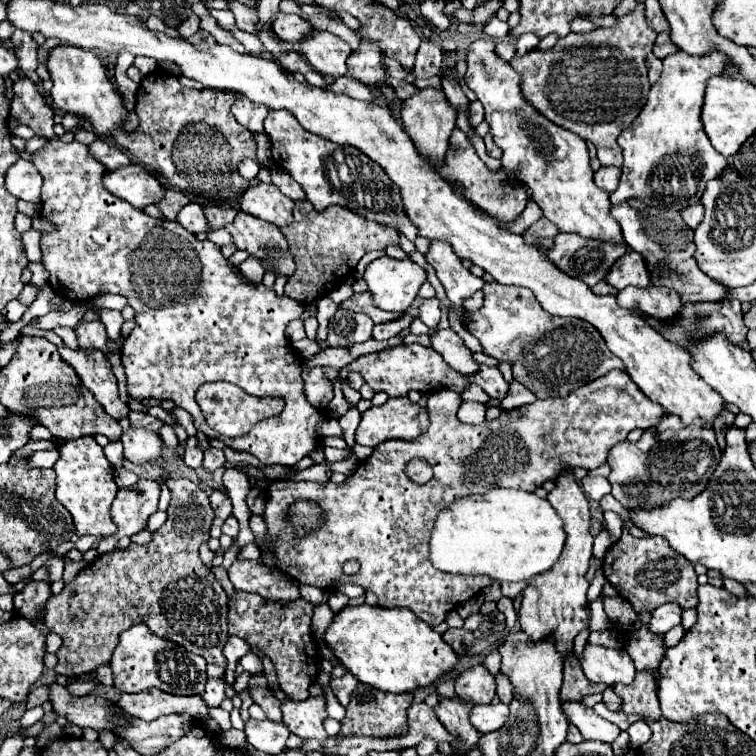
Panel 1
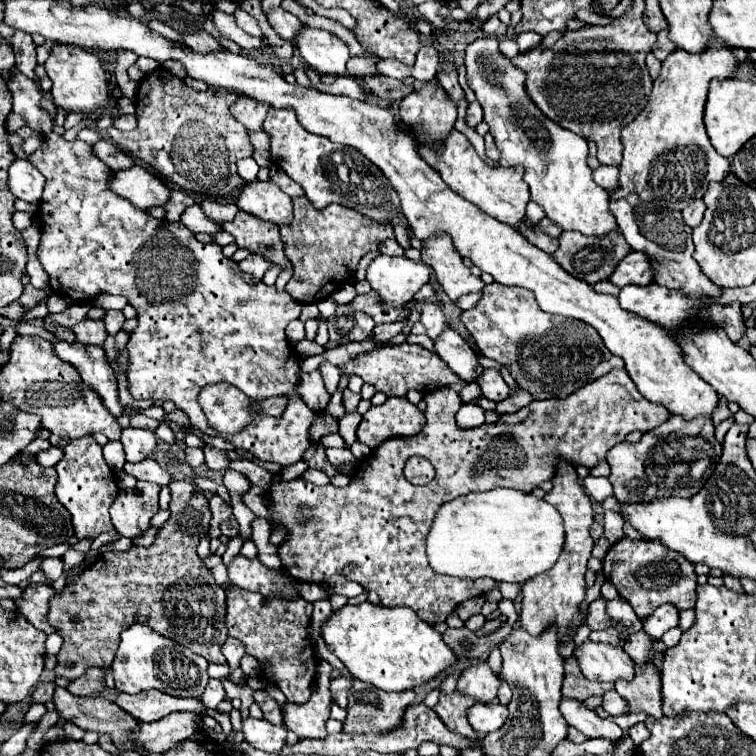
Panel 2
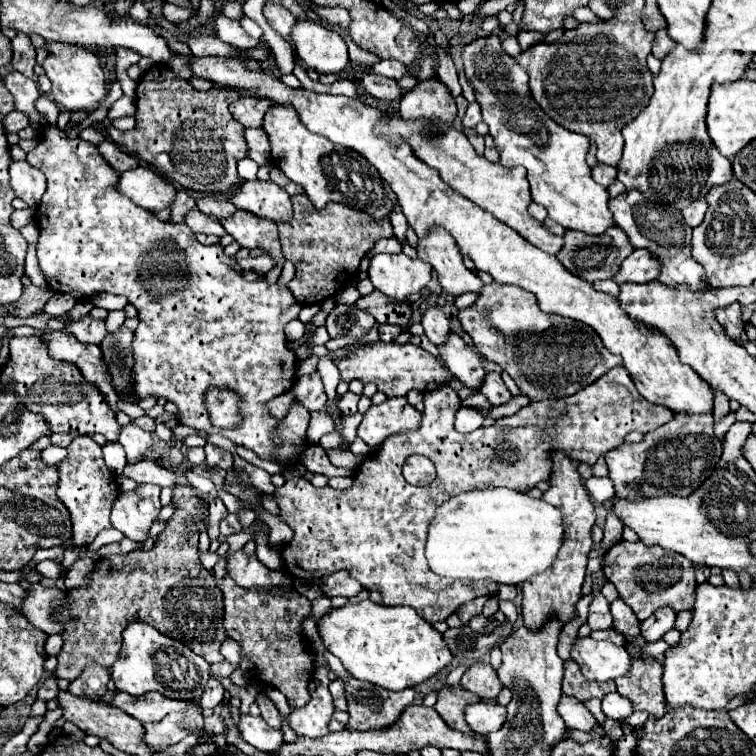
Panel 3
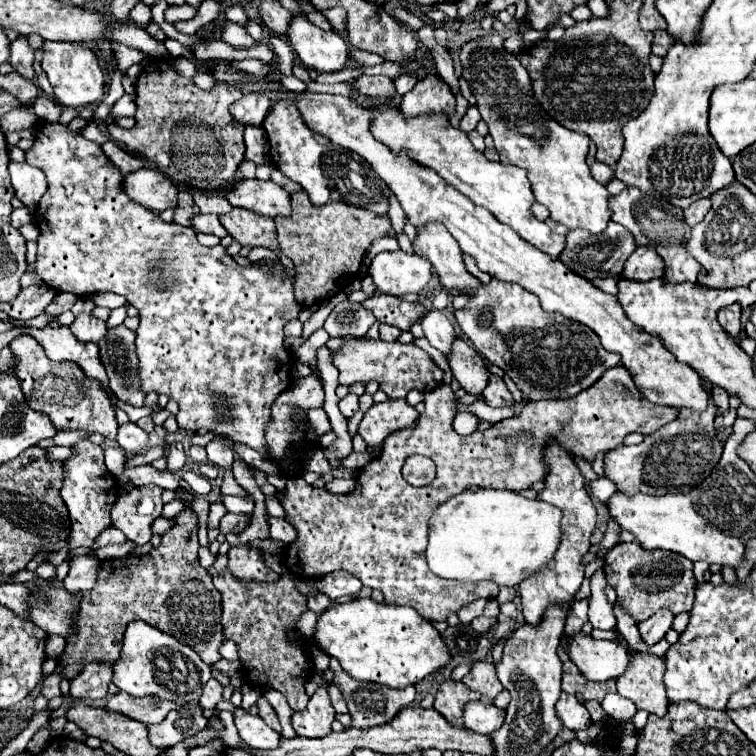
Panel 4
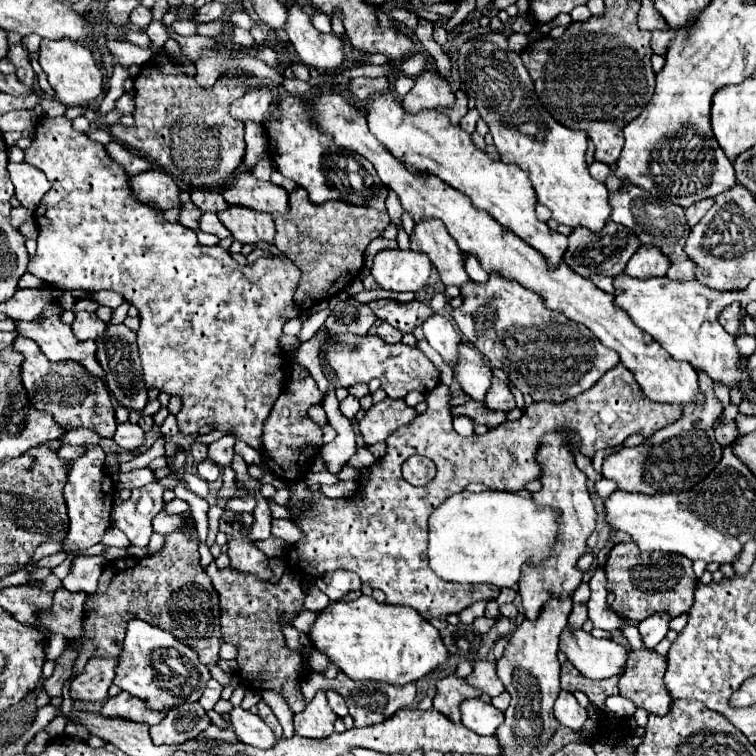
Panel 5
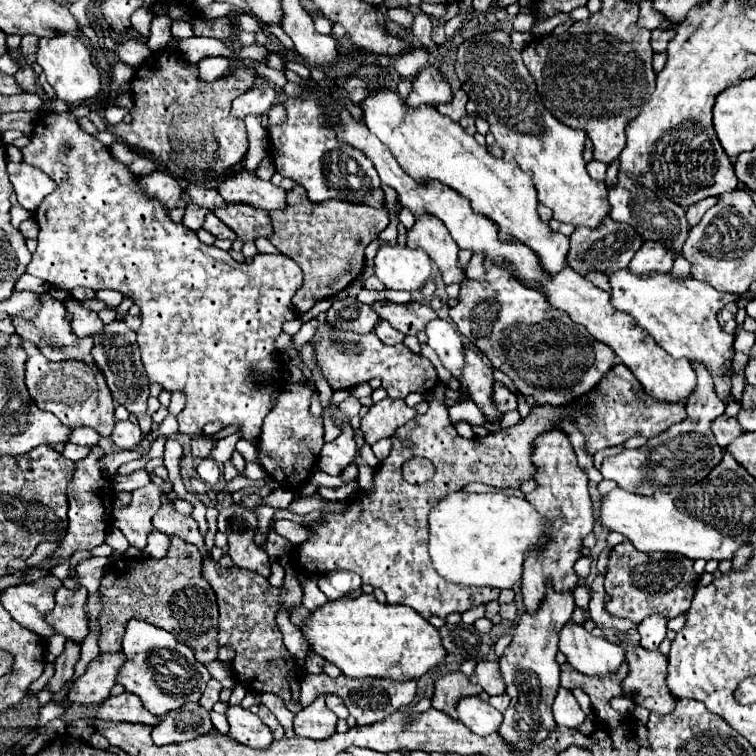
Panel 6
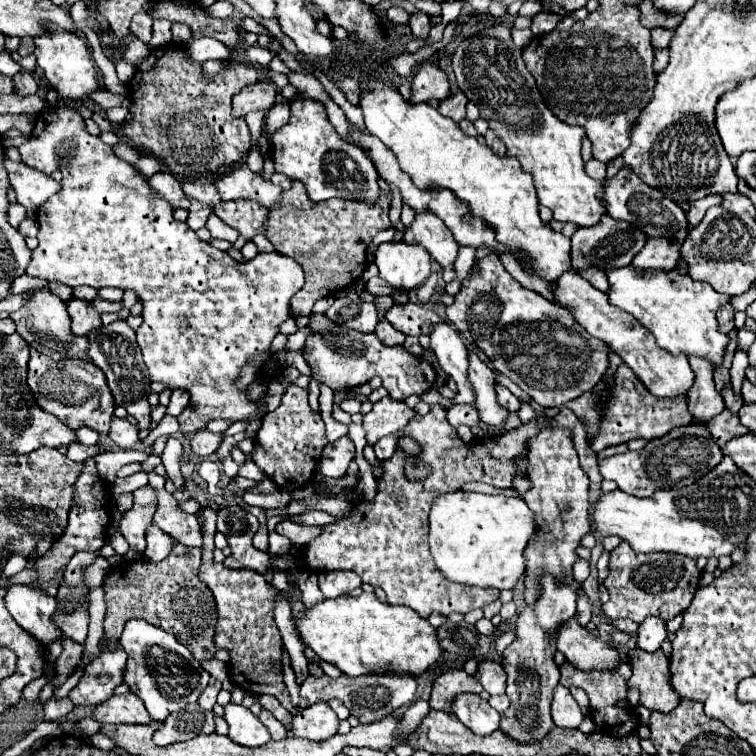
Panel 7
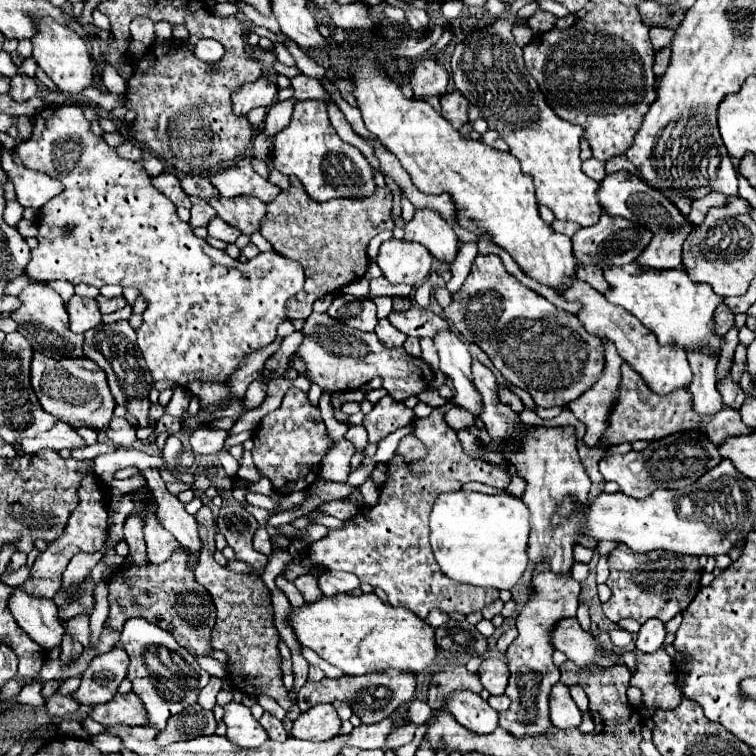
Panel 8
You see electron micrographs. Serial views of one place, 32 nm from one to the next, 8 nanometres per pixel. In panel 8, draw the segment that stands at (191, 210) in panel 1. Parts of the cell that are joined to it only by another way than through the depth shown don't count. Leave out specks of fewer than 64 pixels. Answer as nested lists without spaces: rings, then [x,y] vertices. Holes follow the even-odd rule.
[[[214,216],[208,222],[208,230],[210,230],[210,236],[214,236],[218,240],[224,240],[228,244],[234,244],[236,238],[240,236],[240,232],[236,232],[236,228],[232,228],[230,224],[224,224],[224,220],[220,220],[218,216]]]

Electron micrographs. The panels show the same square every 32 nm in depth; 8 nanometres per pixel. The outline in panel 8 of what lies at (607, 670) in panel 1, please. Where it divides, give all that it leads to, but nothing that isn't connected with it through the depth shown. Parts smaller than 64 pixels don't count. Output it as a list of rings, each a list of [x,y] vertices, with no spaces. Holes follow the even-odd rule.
[[[576,618],[562,620],[556,626],[556,632],[552,632],[552,644],[580,668],[590,668],[596,656],[604,656],[604,646],[598,644],[590,632],[582,630]]]

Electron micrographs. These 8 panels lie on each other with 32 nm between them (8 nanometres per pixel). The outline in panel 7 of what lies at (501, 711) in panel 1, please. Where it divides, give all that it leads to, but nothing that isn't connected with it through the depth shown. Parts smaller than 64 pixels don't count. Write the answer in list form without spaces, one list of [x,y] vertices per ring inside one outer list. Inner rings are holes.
[[[460,694],[454,700],[452,710],[456,718],[478,736],[488,736],[500,726],[500,712],[478,694]]]

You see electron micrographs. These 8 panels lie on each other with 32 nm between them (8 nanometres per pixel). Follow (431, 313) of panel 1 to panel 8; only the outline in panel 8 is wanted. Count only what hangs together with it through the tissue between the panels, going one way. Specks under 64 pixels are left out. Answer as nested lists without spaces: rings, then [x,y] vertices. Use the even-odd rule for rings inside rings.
[[[442,328],[432,338],[434,346],[440,356],[440,370],[454,382],[454,398],[452,404],[464,406],[470,412],[480,414],[480,394],[472,386],[470,380],[470,362],[472,356],[466,348],[466,344],[460,340],[460,336],[452,328]]]

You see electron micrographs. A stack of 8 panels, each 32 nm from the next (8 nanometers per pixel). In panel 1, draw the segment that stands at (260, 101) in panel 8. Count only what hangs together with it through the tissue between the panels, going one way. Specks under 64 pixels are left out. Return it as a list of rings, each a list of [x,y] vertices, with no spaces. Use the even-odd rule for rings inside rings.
[[[238,96],[232,106],[232,114],[242,126],[252,130],[254,134],[266,134],[264,118],[268,116],[268,108],[260,108],[260,104],[252,104],[246,96]]]

